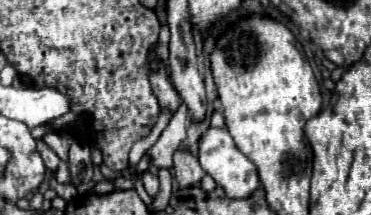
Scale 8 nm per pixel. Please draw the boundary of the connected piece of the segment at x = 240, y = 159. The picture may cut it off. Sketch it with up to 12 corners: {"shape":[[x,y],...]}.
{"shape":[[210,126],[198,140],[198,162],[244,198],[260,186],[254,162],[226,128]]}

